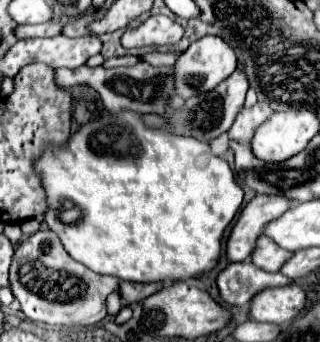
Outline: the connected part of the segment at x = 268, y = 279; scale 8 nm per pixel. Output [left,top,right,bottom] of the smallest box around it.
[216,261,292,305]

